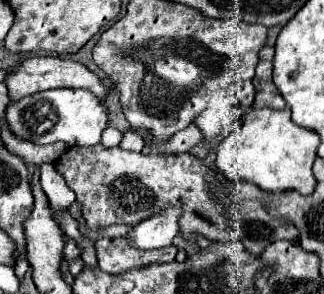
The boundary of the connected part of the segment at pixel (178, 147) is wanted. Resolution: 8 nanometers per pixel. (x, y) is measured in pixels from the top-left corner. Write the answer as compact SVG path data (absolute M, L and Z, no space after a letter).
M190 124L188 128L184 128L182 132L178 132L170 138L170 142L166 144L166 152L174 152L174 154L190 152L190 148L194 148L198 144L198 140L202 138L200 134L202 134L200 128L196 124Z

